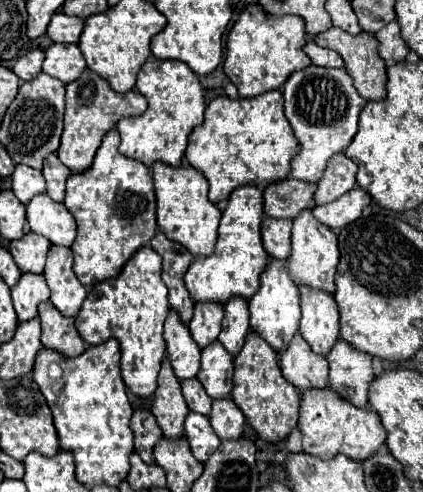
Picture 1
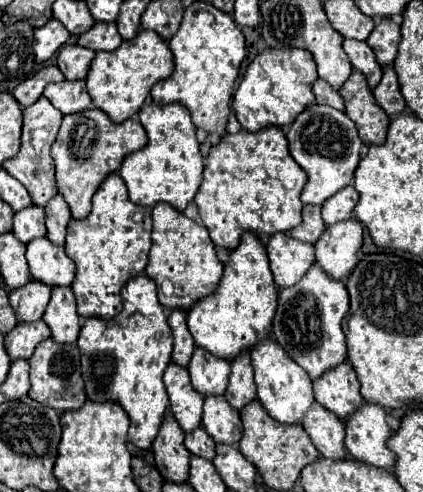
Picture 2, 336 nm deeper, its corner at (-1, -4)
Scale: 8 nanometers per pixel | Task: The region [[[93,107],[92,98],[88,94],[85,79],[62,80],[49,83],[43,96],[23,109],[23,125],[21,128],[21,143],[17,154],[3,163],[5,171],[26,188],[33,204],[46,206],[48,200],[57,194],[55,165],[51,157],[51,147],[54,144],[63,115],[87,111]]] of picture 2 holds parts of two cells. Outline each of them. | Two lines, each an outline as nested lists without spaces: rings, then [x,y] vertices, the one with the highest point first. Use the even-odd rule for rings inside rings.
[[[64,79],[60,82],[49,83],[43,96],[46,96],[63,115],[87,111],[88,108],[93,107],[85,79]]]
[[[40,96],[35,104],[23,109],[23,125],[21,128],[21,143],[17,154],[3,163],[5,171],[26,188],[33,204],[46,206],[48,200],[57,194],[55,165],[51,157],[51,147],[54,144],[61,122],[62,112],[52,105],[46,96]]]

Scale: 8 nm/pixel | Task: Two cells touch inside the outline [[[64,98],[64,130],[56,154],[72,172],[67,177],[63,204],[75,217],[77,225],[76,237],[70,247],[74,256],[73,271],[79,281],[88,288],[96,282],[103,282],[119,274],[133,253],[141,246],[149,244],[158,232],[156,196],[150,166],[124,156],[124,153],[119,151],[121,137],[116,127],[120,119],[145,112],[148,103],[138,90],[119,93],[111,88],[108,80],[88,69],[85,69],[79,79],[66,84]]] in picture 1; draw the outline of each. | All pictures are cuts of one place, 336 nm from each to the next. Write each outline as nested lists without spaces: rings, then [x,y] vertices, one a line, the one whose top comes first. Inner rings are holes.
[[[85,69],[79,79],[66,84],[64,98],[64,130],[56,154],[72,173],[83,172],[91,166],[105,133],[115,128],[120,119],[138,116],[148,106],[147,99],[138,90],[119,93],[111,88],[108,80],[88,69]]]
[[[115,127],[105,133],[91,166],[83,172],[71,173],[66,181],[63,204],[75,217],[77,225],[76,237],[70,247],[74,256],[73,271],[87,288],[119,274],[133,253],[141,246],[149,244],[158,232],[156,196],[150,166],[135,158],[124,156],[124,153],[119,151],[120,145],[121,137]]]

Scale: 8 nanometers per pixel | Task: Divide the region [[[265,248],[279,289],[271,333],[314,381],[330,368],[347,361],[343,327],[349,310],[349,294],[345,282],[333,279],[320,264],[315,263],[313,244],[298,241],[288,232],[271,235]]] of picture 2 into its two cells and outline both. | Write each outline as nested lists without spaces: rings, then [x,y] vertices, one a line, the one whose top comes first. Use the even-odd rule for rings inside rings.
[[[288,232],[271,235],[265,248],[278,289],[296,284],[315,263],[315,246],[296,240]]]
[[[312,263],[312,267],[304,273],[300,281],[279,289],[277,298],[277,310],[271,324],[271,333],[282,346],[288,355],[304,371],[308,372],[309,379],[314,381],[330,368],[347,361],[347,343],[343,332],[344,319],[349,310],[349,294],[345,282],[333,279],[328,272],[321,268],[320,264]]]

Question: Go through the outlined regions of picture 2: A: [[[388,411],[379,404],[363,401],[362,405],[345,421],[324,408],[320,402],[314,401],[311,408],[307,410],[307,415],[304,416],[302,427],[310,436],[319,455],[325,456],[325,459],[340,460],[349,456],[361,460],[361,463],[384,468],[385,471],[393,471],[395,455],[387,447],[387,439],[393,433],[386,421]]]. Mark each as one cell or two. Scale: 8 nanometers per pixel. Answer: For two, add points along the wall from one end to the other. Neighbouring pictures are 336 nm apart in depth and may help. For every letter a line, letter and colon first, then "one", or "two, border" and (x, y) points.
A: two, border (345, 421), (344, 447), (348, 455)

